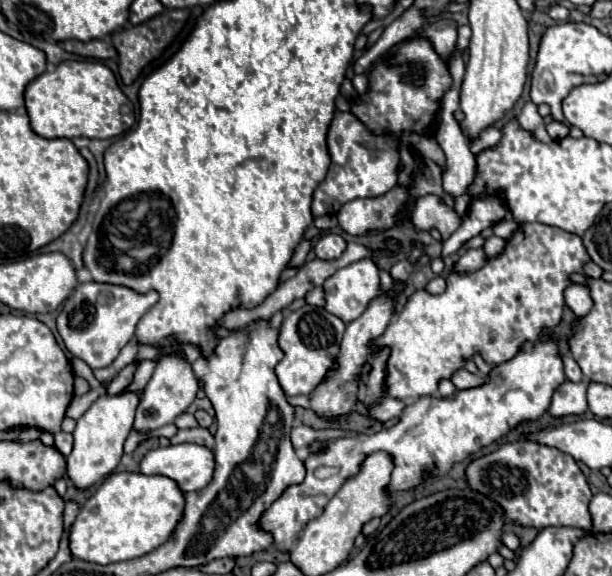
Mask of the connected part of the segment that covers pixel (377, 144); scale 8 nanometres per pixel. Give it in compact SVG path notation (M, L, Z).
M335 111L327 133L327 149L331 155L331 165L325 181L315 189L313 195L313 217L327 215L331 209L339 211L347 201L357 197L381 197L397 185L397 167L399 167L399 147L401 141L397 135L371 135L351 111Z

